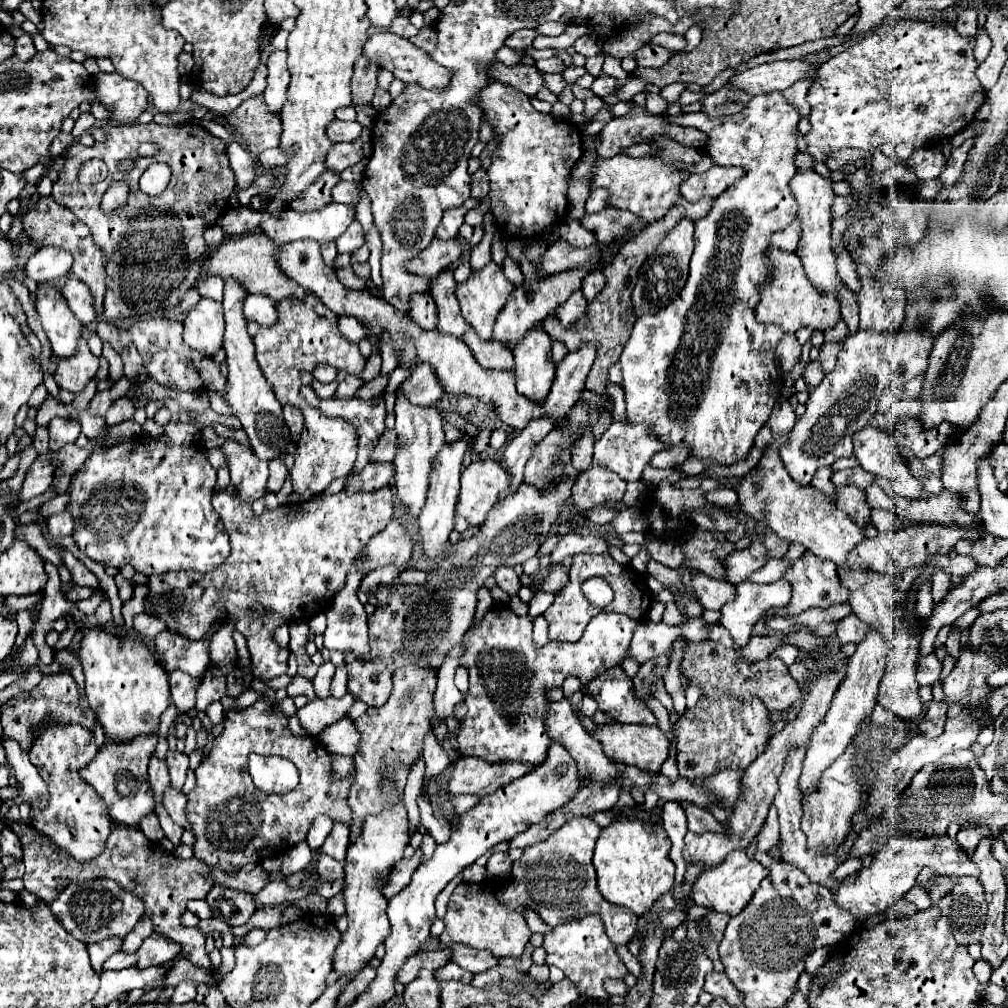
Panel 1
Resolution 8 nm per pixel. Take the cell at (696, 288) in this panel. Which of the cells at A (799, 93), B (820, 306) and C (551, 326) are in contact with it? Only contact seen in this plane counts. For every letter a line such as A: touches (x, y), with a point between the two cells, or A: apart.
A: touches (792, 104)
B: touches (759, 295)
C: touches (627, 340)

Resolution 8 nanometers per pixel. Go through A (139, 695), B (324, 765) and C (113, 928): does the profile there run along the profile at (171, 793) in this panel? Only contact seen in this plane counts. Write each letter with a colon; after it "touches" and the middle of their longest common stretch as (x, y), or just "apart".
A: apart
B: touches (186, 813)
C: apart

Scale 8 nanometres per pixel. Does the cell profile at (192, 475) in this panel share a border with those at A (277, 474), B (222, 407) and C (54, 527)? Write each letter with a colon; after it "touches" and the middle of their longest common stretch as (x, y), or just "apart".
A: apart
B: apart
C: touches (72, 520)

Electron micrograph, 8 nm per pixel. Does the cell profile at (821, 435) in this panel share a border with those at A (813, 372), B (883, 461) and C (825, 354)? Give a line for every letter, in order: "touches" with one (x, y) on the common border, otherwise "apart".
A: touches (821, 379)
B: touches (858, 430)
C: touches (836, 359)

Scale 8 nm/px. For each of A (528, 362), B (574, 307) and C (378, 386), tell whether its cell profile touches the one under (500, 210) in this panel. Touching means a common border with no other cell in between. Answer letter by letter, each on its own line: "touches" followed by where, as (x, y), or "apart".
A: apart
B: apart
C: apart

